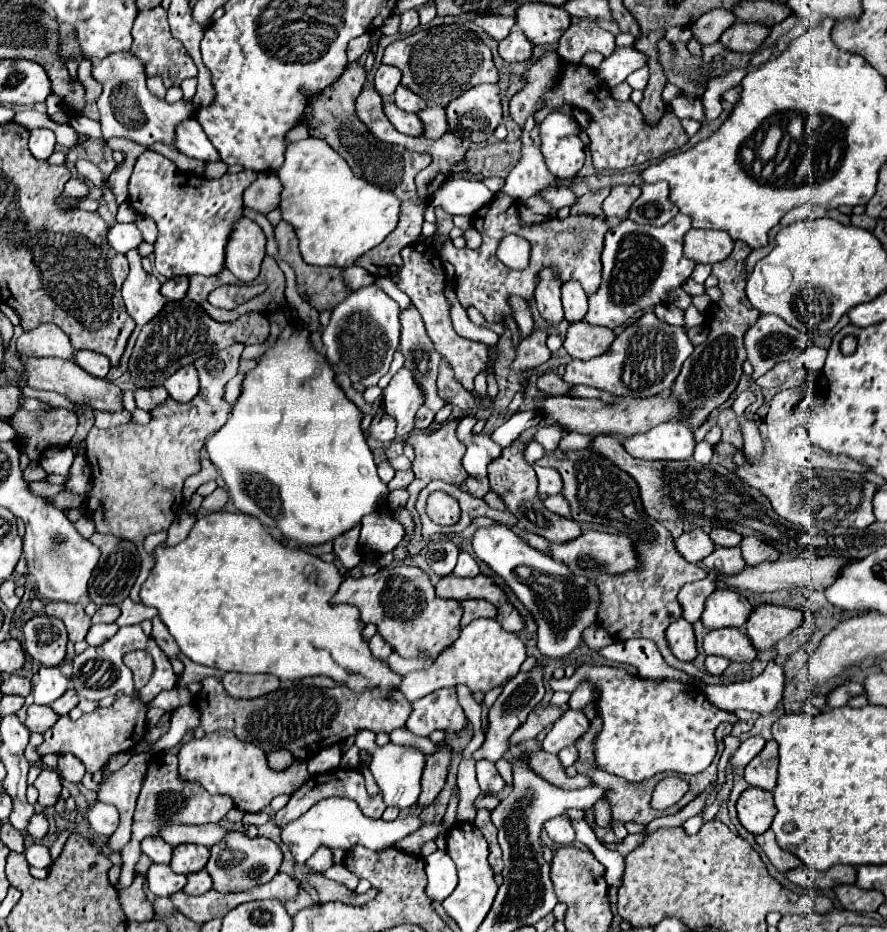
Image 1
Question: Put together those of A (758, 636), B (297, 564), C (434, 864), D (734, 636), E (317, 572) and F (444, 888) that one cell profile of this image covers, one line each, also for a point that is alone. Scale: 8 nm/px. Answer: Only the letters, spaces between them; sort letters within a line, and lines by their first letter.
A
B E
C F
D

